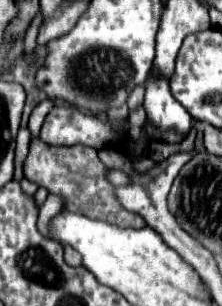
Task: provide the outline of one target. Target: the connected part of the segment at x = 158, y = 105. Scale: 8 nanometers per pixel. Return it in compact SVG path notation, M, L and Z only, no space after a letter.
M148 77L146 81L146 97L144 109L148 115L148 123L158 131L174 129L180 135L186 135L192 127L190 113L172 97L168 81Z

